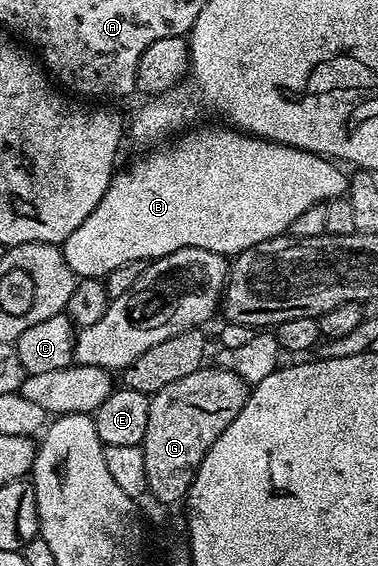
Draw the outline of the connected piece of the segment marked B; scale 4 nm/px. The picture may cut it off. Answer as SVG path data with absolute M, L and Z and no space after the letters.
M234 127L222 128L192 128L178 138L179 149L159 147L144 152L147 154L137 158L128 169L120 168L116 172L93 215L89 215L89 219L85 219L85 223L81 223L81 227L77 227L65 243L67 262L76 278L103 279L115 268L130 261L147 263L156 257L181 251L181 247L205 247L205 251L224 255L243 253L257 243L284 236L290 230L293 219L309 211L309 207L346 194L348 174L343 174L334 160L267 141L264 137L253 137Z

